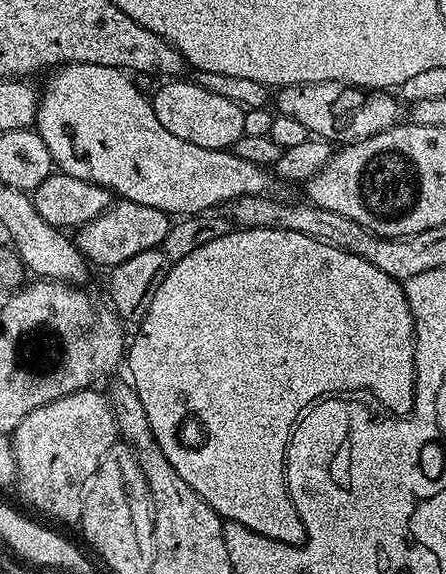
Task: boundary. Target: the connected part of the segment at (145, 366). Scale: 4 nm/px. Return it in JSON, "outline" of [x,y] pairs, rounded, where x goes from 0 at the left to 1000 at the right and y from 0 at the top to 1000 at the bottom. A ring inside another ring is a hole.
{"outline":[[[527,397],[504,411],[487,411],[487,418],[469,418],[469,425],[451,425],[451,432],[424,439],[424,446],[383,458],[370,488],[361,488],[361,502],[352,502],[352,516],[343,516],[343,530],[334,530],[334,544],[325,544],[307,575],[312,584],[296,596],[291,591],[280,617],[280,639],[294,650],[291,671],[303,674],[316,711],[325,711],[325,725],[334,725],[334,746],[370,801],[397,815],[397,829],[406,829],[406,836],[415,836],[415,843],[424,843],[424,850],[433,850],[433,857],[442,857],[442,864],[451,864],[469,885],[484,889],[493,902],[540,913],[630,948],[675,951],[688,941],[688,922],[657,878],[648,840],[639,831],[643,772],[682,716],[713,702],[717,693],[796,683],[787,679],[816,679],[834,686],[877,725],[910,725],[928,709],[930,552],[904,507],[904,491],[854,474],[854,467],[827,460],[827,453],[791,446],[791,439],[702,418],[702,411],[675,411],[675,404],[639,404],[621,397]],[[426,721],[455,740],[457,763],[448,777],[417,777],[401,765],[401,740]]]}

